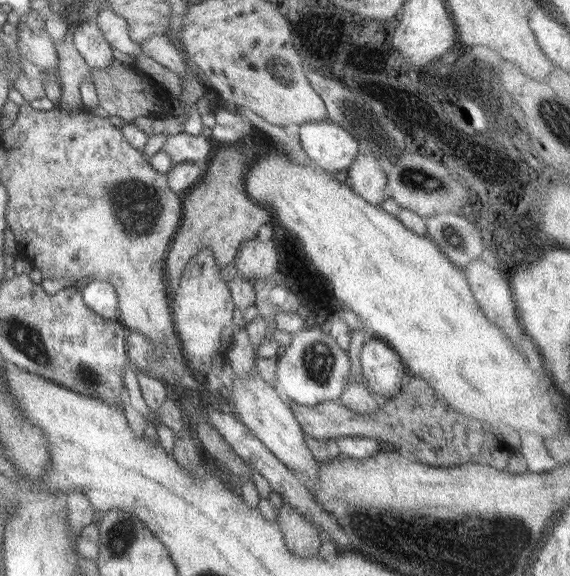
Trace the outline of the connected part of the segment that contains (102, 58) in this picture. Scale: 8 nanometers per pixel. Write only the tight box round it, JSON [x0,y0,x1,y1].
[73,18,113,69]

